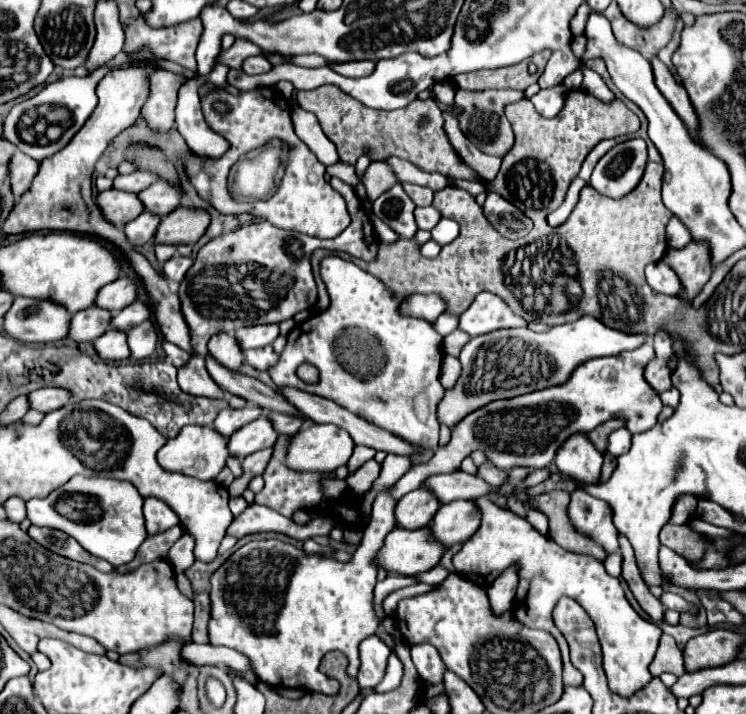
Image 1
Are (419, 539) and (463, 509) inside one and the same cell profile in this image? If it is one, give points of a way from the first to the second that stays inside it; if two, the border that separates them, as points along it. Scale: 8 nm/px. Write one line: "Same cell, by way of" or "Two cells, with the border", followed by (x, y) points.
Two cells, with the border (427, 527), (430, 529), (431, 535), (440, 544), (442, 544), (442, 546), (446, 546), (447, 549)

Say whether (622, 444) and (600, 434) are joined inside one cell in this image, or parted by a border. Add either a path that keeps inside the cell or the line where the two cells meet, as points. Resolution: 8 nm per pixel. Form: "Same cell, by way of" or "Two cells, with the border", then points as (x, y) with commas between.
Two cells, with the border (607, 453), (610, 434), (612, 434), (614, 430), (619, 430), (621, 427), (626, 426)

